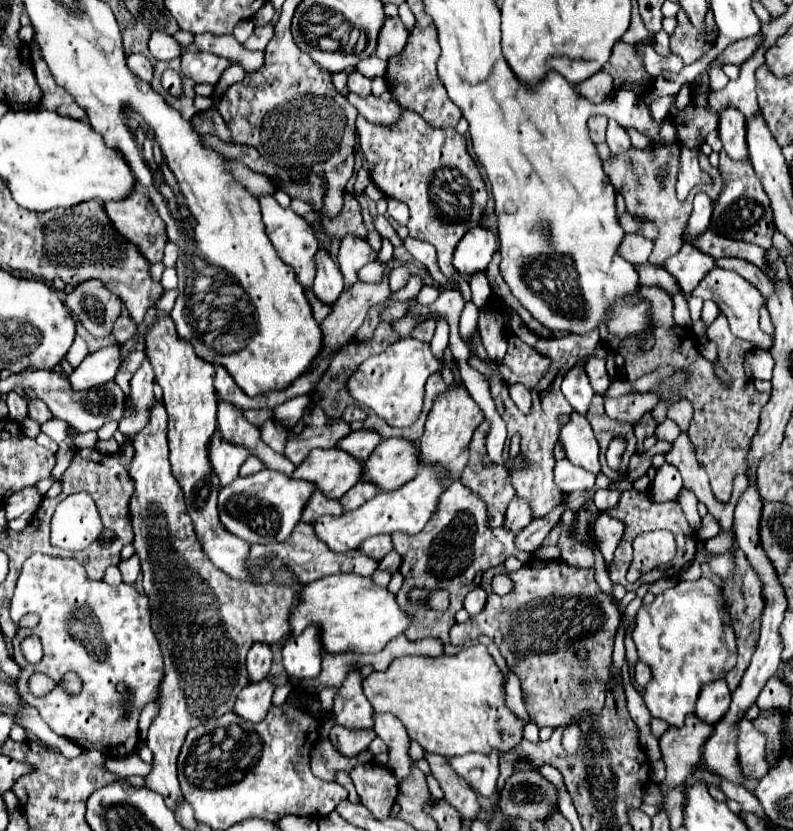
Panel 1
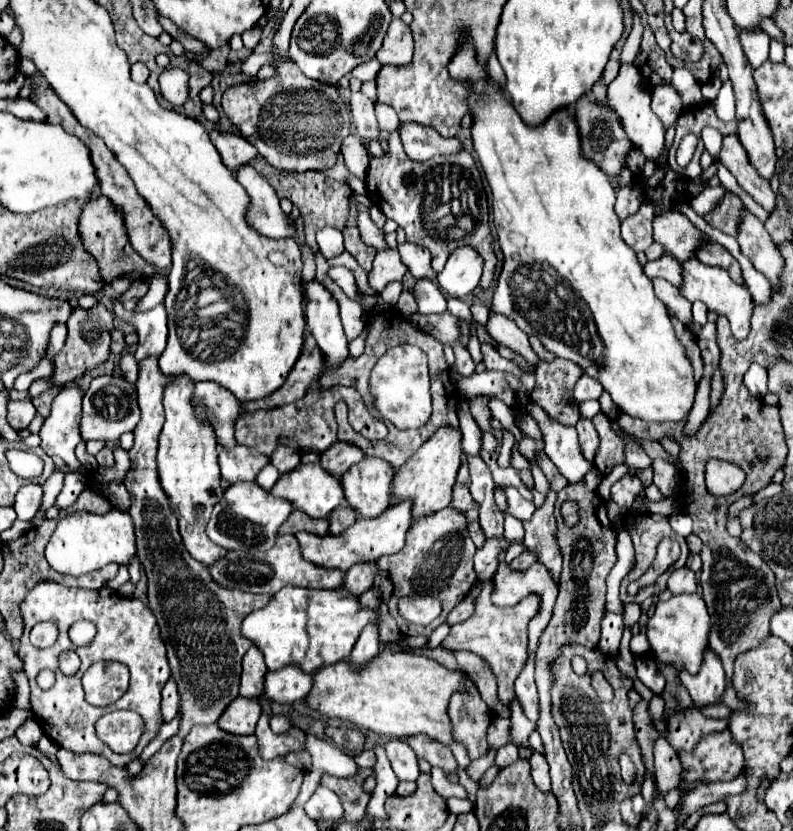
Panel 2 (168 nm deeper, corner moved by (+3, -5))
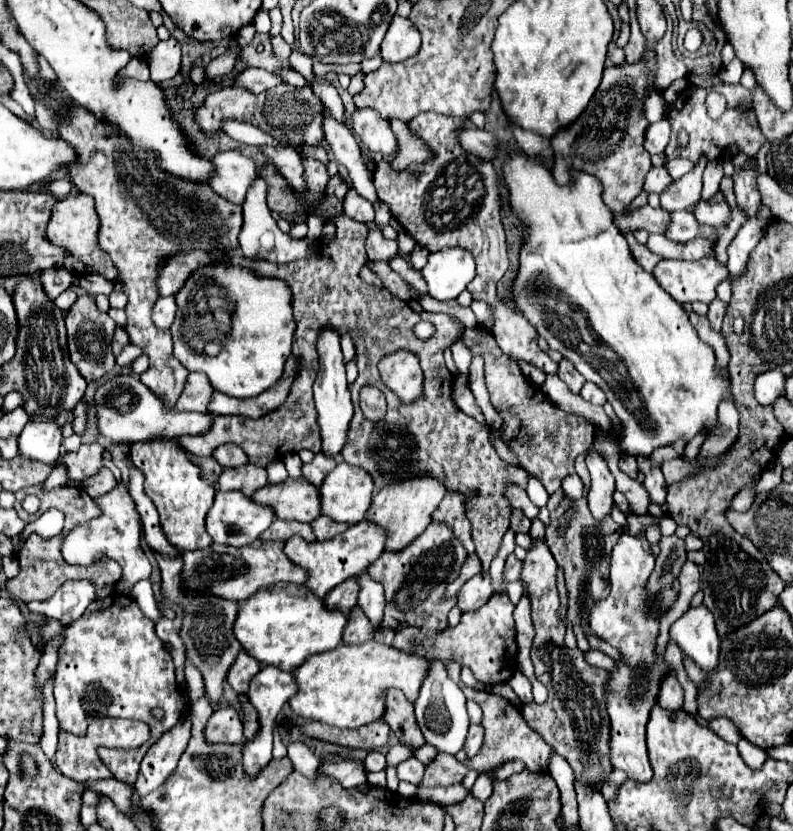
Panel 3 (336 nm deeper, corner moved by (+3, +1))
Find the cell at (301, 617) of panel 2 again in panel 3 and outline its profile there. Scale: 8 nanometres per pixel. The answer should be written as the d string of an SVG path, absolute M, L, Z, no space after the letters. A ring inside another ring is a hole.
M274 584L254 592L244 604L238 604L238 616L234 622L234 636L242 650L256 658L260 666L276 666L284 672L294 672L308 656L334 650L342 644L342 630L346 616L338 610L328 610L320 598L316 598L304 584Z

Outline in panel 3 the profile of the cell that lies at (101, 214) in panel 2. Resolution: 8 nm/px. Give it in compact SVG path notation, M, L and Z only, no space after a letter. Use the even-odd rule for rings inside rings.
M78 194L78 196L68 196L54 204L46 234L54 246L60 246L66 252L64 268L70 274L74 274L74 276L76 274L100 274L100 276L112 280L118 276L118 270L110 262L110 256L98 248L98 224L100 222L98 222L98 216L94 210L94 198L90 198L86 194Z

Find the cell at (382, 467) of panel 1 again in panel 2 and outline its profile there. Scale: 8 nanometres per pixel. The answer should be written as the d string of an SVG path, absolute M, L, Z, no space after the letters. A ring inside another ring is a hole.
M368 456L362 462L354 464L342 476L348 506L352 506L360 516L366 518L380 516L390 504L390 488L394 476L396 468L382 458Z

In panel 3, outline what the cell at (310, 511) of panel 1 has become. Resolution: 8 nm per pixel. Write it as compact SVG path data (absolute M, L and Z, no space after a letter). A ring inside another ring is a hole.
M274 520L270 524L270 528L262 534L262 540L282 540L286 542L292 536L300 536L306 542L314 542L314 534L310 524L302 524L302 522L286 522L286 520Z

